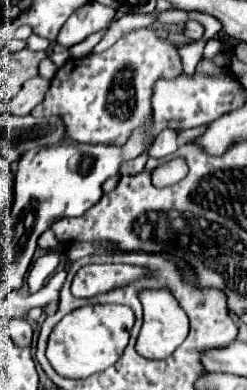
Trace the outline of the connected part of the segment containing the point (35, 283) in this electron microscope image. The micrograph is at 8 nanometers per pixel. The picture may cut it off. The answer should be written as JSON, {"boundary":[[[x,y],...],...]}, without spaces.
{"boundary":[[[60,243],[48,253],[48,255],[42,255],[42,257],[38,257],[36,261],[34,261],[34,265],[32,265],[32,269],[30,269],[30,273],[28,273],[28,287],[30,287],[30,293],[36,293],[38,289],[42,289],[42,285],[44,285],[44,281],[50,277],[50,273],[54,273],[56,271],[56,267],[60,265],[60,261],[62,261],[62,253],[64,253],[64,249],[66,245]]]}

